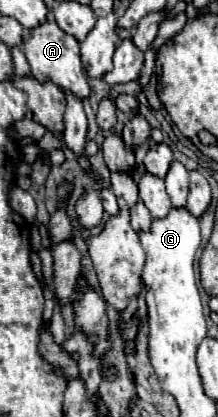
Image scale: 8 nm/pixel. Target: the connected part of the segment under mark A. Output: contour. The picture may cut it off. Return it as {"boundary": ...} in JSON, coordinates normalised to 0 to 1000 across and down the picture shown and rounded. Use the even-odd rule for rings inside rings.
{"boundary":[[[202,50],[174,65],[147,65],[128,84],[110,84],[110,127],[165,189],[229,189],[275,213],[330,218],[358,237],[413,228],[404,189],[367,151],[367,103],[330,84],[294,79],[248,50]]]}

